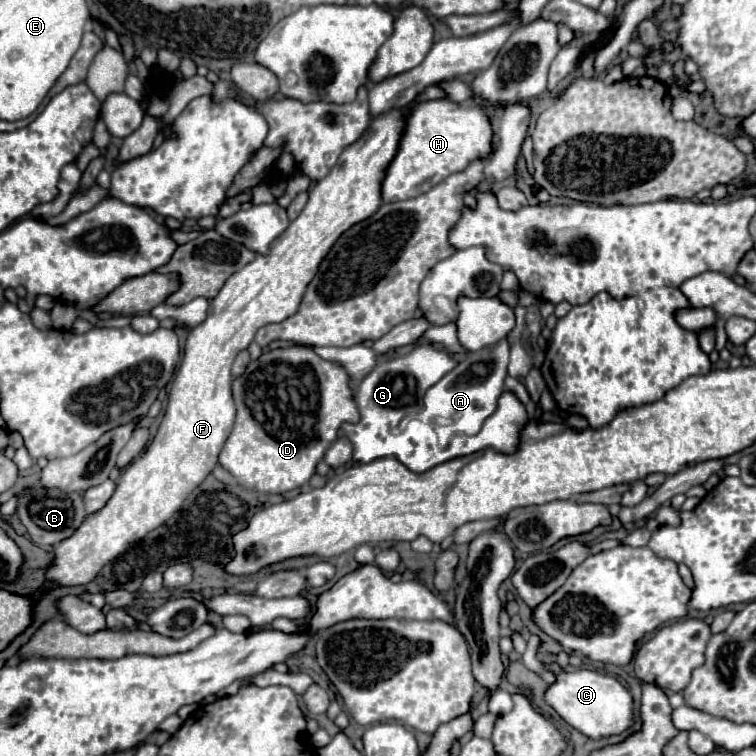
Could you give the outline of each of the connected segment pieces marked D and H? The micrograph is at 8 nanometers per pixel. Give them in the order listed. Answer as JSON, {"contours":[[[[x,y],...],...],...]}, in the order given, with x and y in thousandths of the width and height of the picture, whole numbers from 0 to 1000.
{"contours":[[[[382,458],[351,466],[343,476],[327,484],[321,497],[308,503],[308,526],[313,553],[308,571],[290,601],[290,614],[316,643],[345,653],[374,653],[409,638],[419,611],[427,606],[435,587],[446,582],[448,563],[454,558],[475,558],[467,516],[459,511],[459,492],[451,481],[425,476],[409,458]]],[[[591,130],[565,132],[546,143],[528,190],[528,201],[507,238],[507,267],[528,267],[567,254],[594,230],[615,225],[626,212],[652,204],[652,164],[644,146],[626,135],[597,135]]]]}

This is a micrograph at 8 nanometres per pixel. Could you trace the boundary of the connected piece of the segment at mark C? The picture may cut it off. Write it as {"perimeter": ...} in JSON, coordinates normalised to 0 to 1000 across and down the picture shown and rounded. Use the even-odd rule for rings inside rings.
{"perimeter":[[[742,886],[734,892],[734,902],[724,907],[718,926],[761,966],[779,976],[800,976],[821,971],[837,958],[837,923],[832,913],[813,897],[792,892],[787,886]]]}

